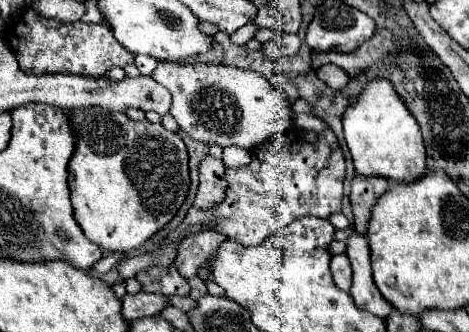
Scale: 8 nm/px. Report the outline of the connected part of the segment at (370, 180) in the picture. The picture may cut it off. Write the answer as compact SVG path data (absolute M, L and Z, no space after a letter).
M355 173L353 181L351 181L351 209L353 209L353 225L359 233L365 235L367 229L367 221L369 221L369 213L371 213L371 203L375 203L375 199L379 195L383 195L389 189L389 181L385 177L365 177Z

